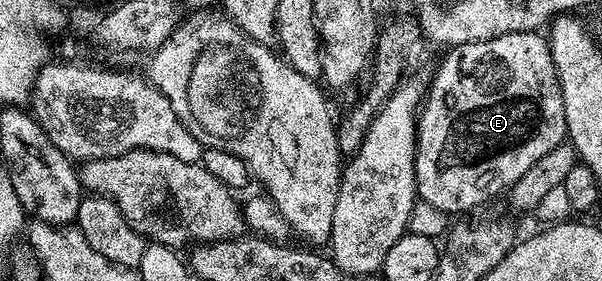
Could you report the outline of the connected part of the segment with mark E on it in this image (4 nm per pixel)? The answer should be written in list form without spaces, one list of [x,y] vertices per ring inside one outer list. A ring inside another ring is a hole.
[[[524,31],[523,33],[507,33],[503,37],[495,37],[494,39],[488,39],[488,41],[479,41],[478,43],[468,43],[462,47],[451,47],[444,52],[446,55],[442,57],[441,64],[437,67],[437,72],[434,73],[433,79],[431,75],[431,82],[427,87],[427,94],[424,104],[417,116],[417,152],[415,153],[415,181],[417,182],[417,198],[420,202],[427,205],[435,205],[435,209],[444,211],[446,216],[457,217],[460,211],[469,211],[472,207],[477,207],[480,203],[488,201],[492,195],[508,192],[510,187],[515,185],[515,181],[519,181],[519,177],[523,177],[523,173],[527,173],[527,169],[531,169],[531,165],[535,165],[535,161],[540,161],[546,153],[551,153],[551,149],[555,149],[555,145],[566,142],[567,136],[565,134],[565,114],[563,113],[563,93],[559,89],[559,77],[557,76],[557,70],[555,69],[555,61],[551,57],[551,49],[549,48],[548,38],[544,34],[537,31]]]

